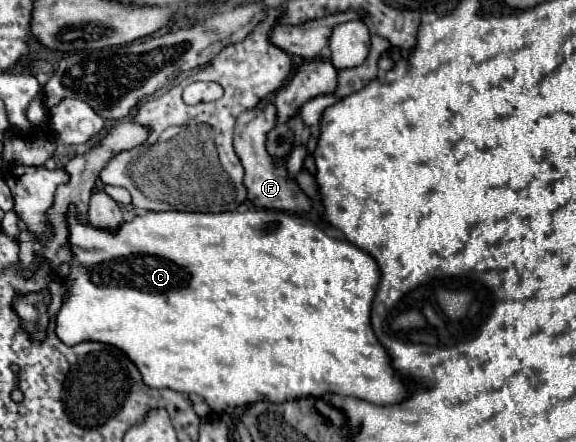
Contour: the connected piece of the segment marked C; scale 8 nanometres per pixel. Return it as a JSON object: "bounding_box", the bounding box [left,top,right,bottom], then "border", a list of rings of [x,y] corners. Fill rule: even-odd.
{"bounding_box":[55,205,407,413],"border":[[[69,205],[69,247],[73,253],[71,273],[65,279],[67,293],[65,301],[55,317],[55,333],[65,345],[79,345],[81,341],[101,341],[105,345],[113,345],[121,349],[139,369],[145,385],[157,389],[173,389],[181,393],[195,393],[205,399],[205,403],[221,413],[227,407],[249,405],[255,401],[273,401],[281,403],[287,399],[299,397],[323,397],[327,391],[335,391],[339,395],[351,395],[377,405],[391,405],[403,401],[407,397],[407,385],[393,371],[389,357],[381,343],[377,341],[369,313],[371,303],[379,285],[379,267],[369,257],[369,253],[357,249],[349,241],[333,239],[325,235],[319,227],[315,227],[309,219],[281,213],[273,209],[255,209],[255,211],[225,211],[225,213],[189,213],[189,211],[149,211],[145,215],[137,215],[131,221],[123,221],[115,231],[113,229],[97,229],[89,223],[83,223],[77,213],[73,213],[73,205]],[[99,265],[101,267],[101,285],[95,285],[89,277],[89,271]]]}

